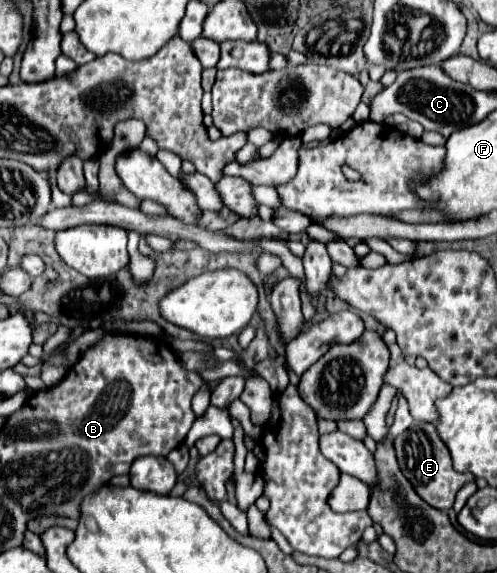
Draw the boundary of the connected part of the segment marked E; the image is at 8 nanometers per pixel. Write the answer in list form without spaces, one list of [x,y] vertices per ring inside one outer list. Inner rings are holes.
[[[412,423],[410,429],[406,429],[402,435],[398,435],[394,439],[394,447],[396,447],[396,455],[398,455],[398,463],[400,469],[404,473],[404,477],[414,485],[416,493],[432,507],[440,509],[440,511],[448,511],[454,503],[454,495],[456,491],[468,483],[474,481],[472,473],[458,473],[452,469],[452,459],[450,459],[450,451],[448,447],[442,443],[442,439],[438,437],[438,431],[434,427],[434,423]]]

